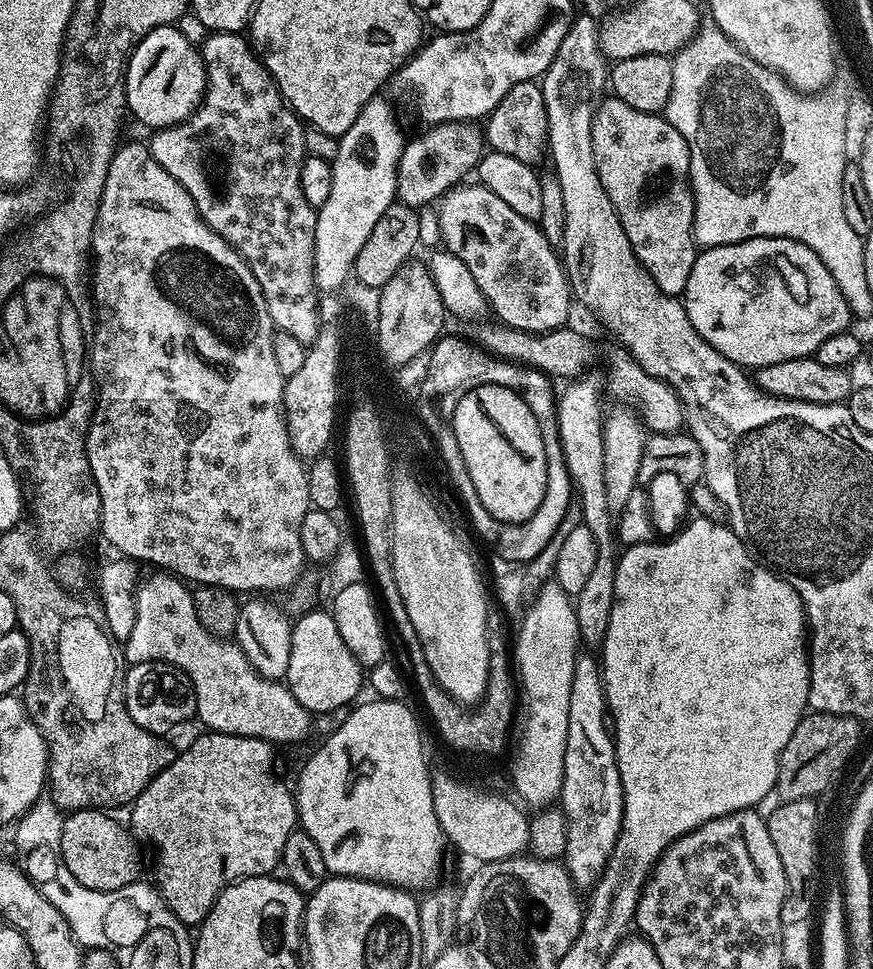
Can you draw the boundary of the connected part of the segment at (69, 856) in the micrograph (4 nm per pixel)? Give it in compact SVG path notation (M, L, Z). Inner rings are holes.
M96 806L69 811L64 816L61 830L61 857L67 870L82 886L99 892L118 890L138 880L134 837L125 825L123 828L114 817L104 812L107 811Z

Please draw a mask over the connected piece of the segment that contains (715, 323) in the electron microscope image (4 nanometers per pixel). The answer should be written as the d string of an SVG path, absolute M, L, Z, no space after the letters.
M777 236L703 249L690 270L690 278L686 278L682 299L694 330L698 330L714 350L745 370L786 362L790 358L812 356L818 346L830 338L830 334L849 331L851 324L848 323L854 320L846 298L842 298L842 290L838 290L822 258L802 242Z

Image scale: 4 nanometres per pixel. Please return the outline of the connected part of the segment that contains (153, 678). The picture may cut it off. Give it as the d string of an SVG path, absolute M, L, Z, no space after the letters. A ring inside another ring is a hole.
M164 660L134 664L125 671L124 705L130 718L134 718L142 730L150 730L156 736L167 737L171 728L196 716L196 695L190 678L186 678L182 670Z

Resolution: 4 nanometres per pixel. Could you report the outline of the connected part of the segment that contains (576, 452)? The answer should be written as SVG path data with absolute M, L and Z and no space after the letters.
M573 379L559 393L556 401L556 421L560 431L560 445L564 461L572 479L575 495L580 500L582 522L594 534L596 557L592 573L574 598L576 621L583 643L603 645L606 626L610 624L610 610L614 606L614 578L618 559L618 537L614 531L614 512L606 498L606 470L604 469L604 426L600 408L600 388L592 380Z

